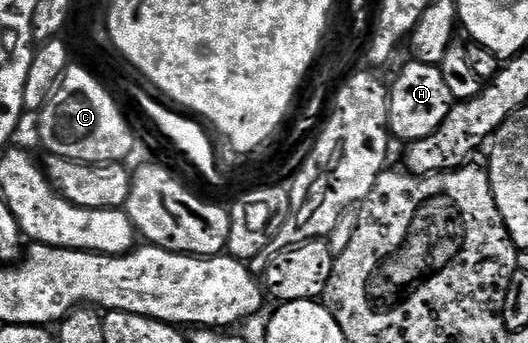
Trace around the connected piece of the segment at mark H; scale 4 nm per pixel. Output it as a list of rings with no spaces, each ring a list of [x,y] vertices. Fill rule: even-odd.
[[[408,61],[408,64],[397,73],[396,80],[391,80],[390,83],[388,93],[389,132],[391,132],[395,138],[397,135],[398,138],[404,139],[403,142],[405,144],[418,141],[422,137],[430,137],[430,133],[434,133],[434,129],[438,129],[438,125],[442,125],[442,121],[446,121],[446,113],[450,113],[453,102],[454,100],[450,93],[450,88],[446,86],[446,81],[442,78],[439,67]]]

